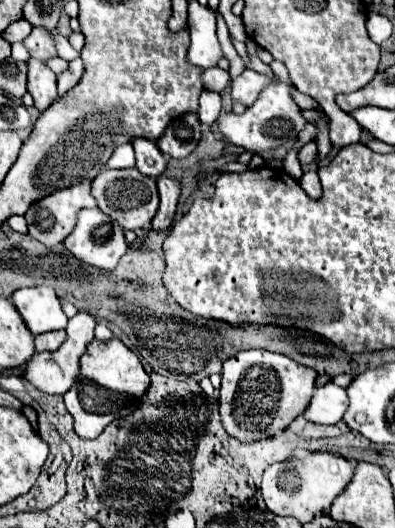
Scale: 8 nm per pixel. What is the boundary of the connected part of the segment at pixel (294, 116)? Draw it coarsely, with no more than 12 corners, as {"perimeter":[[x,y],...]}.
{"perimeter":[[268,64],[270,84],[244,114],[218,116],[224,140],[250,152],[296,140],[304,116]]}

